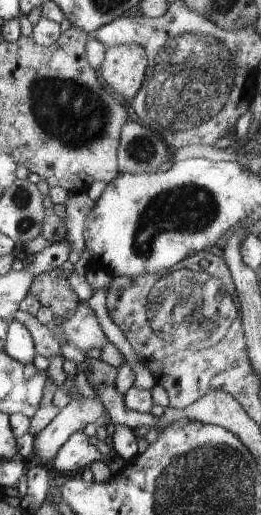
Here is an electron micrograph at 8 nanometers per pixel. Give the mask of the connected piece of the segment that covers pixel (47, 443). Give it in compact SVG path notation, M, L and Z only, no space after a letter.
M93 398L74 399L63 409L43 431L35 436L34 457L32 463L45 464L59 452L59 449L77 431L82 431L90 423L98 424L105 412L101 399Z

